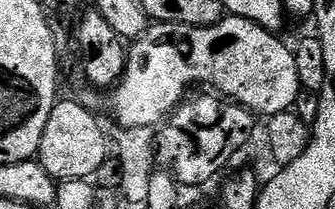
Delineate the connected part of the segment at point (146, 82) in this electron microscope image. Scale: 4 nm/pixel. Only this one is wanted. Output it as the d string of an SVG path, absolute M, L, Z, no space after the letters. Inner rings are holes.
M223 16L215 25L176 25L154 23L129 46L126 71L122 80L113 86L114 117L119 126L150 128L161 126L166 118L187 100L193 85L211 85L223 98L237 101L259 118L289 113L304 92L300 74L296 72L293 48L281 41L278 33L269 33L263 25L252 23L243 17Z

